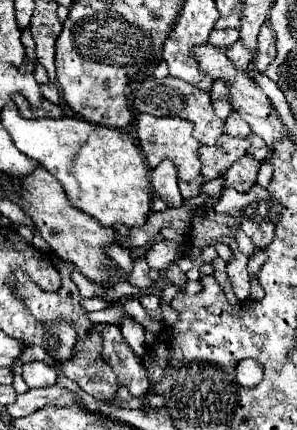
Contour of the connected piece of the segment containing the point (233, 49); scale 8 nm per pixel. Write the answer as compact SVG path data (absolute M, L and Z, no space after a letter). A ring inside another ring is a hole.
M238 40L234 46L230 46L226 50L226 56L234 62L234 68L238 70L246 70L246 66L250 64L250 50L246 50L246 46L242 46L242 40Z

